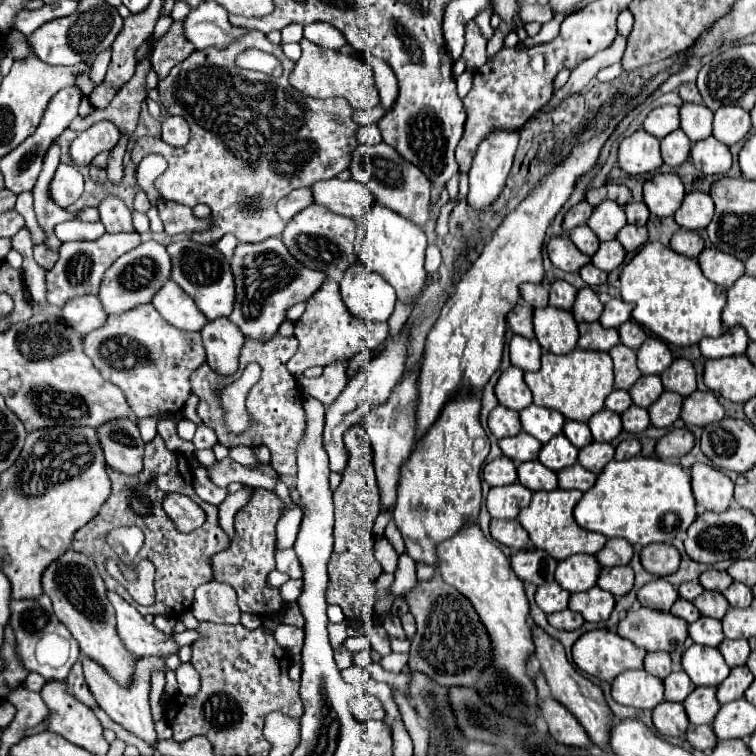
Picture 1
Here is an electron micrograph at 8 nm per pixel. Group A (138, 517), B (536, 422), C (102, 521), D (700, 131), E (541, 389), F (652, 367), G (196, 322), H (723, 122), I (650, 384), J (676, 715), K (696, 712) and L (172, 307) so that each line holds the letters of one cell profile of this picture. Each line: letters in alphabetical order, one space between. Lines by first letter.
A C
B
D
E
F
G L
H
I
J
K

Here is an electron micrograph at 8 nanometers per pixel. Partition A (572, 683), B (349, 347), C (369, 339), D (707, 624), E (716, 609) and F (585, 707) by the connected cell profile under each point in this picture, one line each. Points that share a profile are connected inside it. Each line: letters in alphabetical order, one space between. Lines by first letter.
A F
B C
D
E

